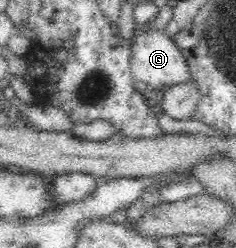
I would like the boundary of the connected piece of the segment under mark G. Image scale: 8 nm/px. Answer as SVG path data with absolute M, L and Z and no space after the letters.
M136 25L134 29L134 42L130 45L131 71L136 81L141 81L149 89L165 91L169 86L191 82L191 72L186 57L178 48L174 38L165 36L163 30L150 30L143 32L142 25Z

